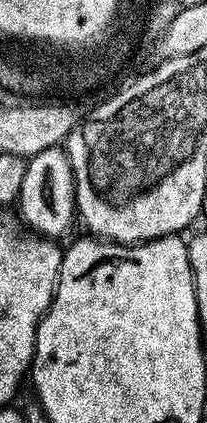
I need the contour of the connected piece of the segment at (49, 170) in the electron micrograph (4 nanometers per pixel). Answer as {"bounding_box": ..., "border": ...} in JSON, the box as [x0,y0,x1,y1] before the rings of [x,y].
{"bounding_box":[16,148,75,239],"border":[[[65,148],[42,150],[27,160],[24,184],[20,186],[16,202],[16,213],[35,234],[47,239],[58,239],[70,224],[75,224],[74,176]]]}

